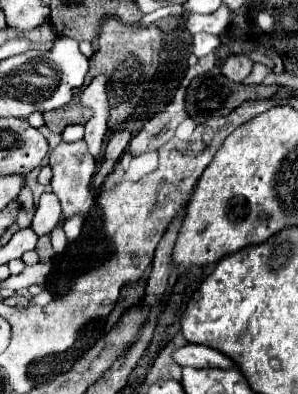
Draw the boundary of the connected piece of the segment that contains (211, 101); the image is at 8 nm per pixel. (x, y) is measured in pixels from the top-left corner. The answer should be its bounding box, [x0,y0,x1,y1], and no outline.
[185,71,279,125]

